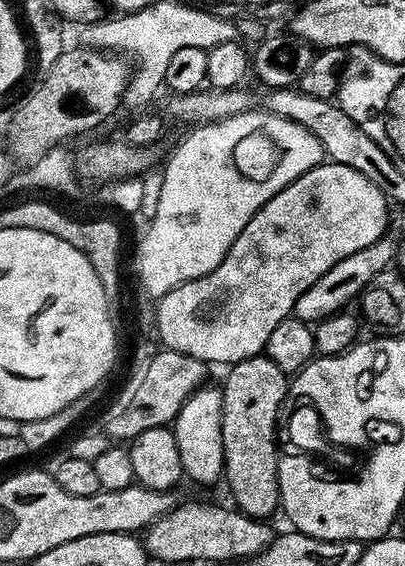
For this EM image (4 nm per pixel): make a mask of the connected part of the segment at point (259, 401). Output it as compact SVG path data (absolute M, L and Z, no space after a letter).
M265 355L246 358L229 366L222 391L224 485L230 488L233 508L244 515L270 519L280 509L278 496L278 412L286 398L288 375Z

